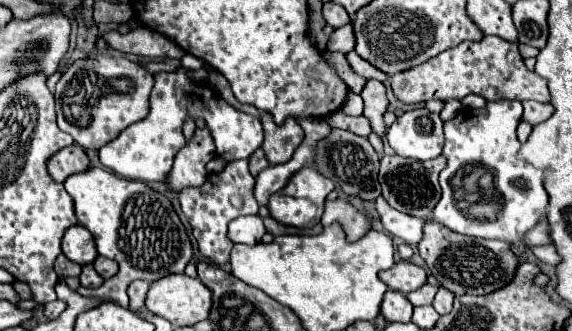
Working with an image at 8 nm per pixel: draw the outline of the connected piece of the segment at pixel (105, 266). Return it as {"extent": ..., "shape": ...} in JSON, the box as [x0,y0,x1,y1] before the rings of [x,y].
{"extent":[94,256,118,278],"shape":[[[98,256],[98,258],[94,260],[94,268],[96,268],[96,272],[98,272],[102,278],[110,278],[110,276],[114,276],[114,274],[118,272],[118,264],[116,264],[114,260],[102,258],[102,256]]]}

